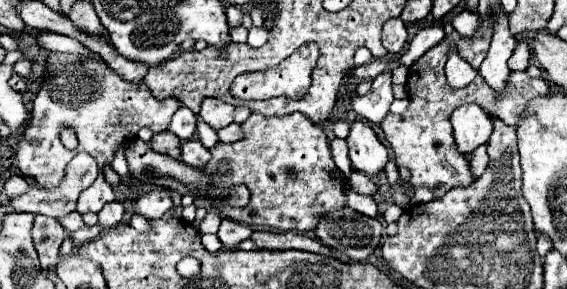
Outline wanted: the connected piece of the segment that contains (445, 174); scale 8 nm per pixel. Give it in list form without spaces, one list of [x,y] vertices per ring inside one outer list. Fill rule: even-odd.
[[[488,19],[480,21],[480,29],[476,31],[474,37],[460,37],[458,33],[446,35],[436,47],[426,51],[410,67],[410,75],[408,75],[408,83],[406,83],[410,107],[406,109],[406,113],[402,113],[402,115],[388,113],[388,117],[384,117],[380,127],[394,151],[396,165],[410,169],[412,189],[428,187],[434,191],[436,197],[442,197],[446,191],[450,191],[454,187],[468,187],[474,181],[470,163],[458,151],[454,137],[452,137],[450,113],[458,105],[478,103],[486,109],[486,113],[490,113],[492,117],[500,117],[504,123],[520,123],[520,115],[526,111],[528,103],[538,95],[550,93],[550,87],[542,77],[532,79],[526,73],[512,73],[512,79],[508,79],[508,91],[498,101],[492,95],[492,89],[488,87],[488,83],[484,83],[484,79],[474,79],[464,89],[450,89],[450,85],[446,83],[446,77],[444,77],[444,65],[446,65],[450,49],[454,47],[460,57],[464,57],[474,69],[478,69],[488,53],[490,37],[492,37],[492,27],[488,29]]]

